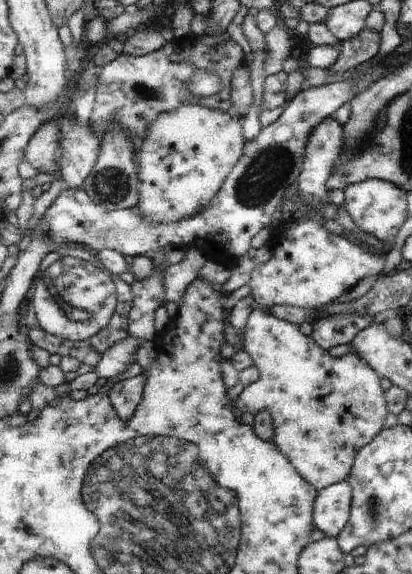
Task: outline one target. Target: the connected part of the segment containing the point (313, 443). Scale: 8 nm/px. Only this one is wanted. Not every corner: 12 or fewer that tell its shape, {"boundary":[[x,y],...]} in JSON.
{"boundary":[[257,304],[235,404],[320,491],[383,432],[382,378]]}

